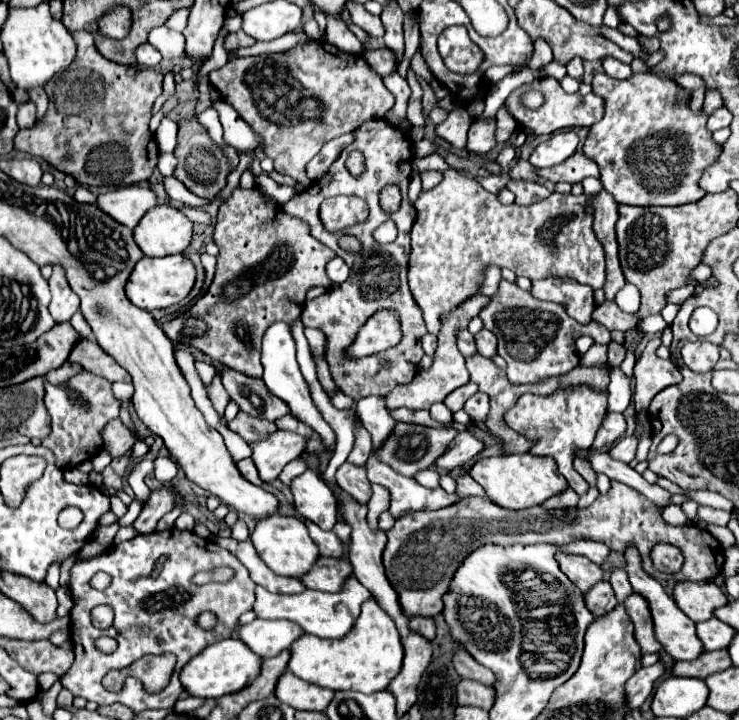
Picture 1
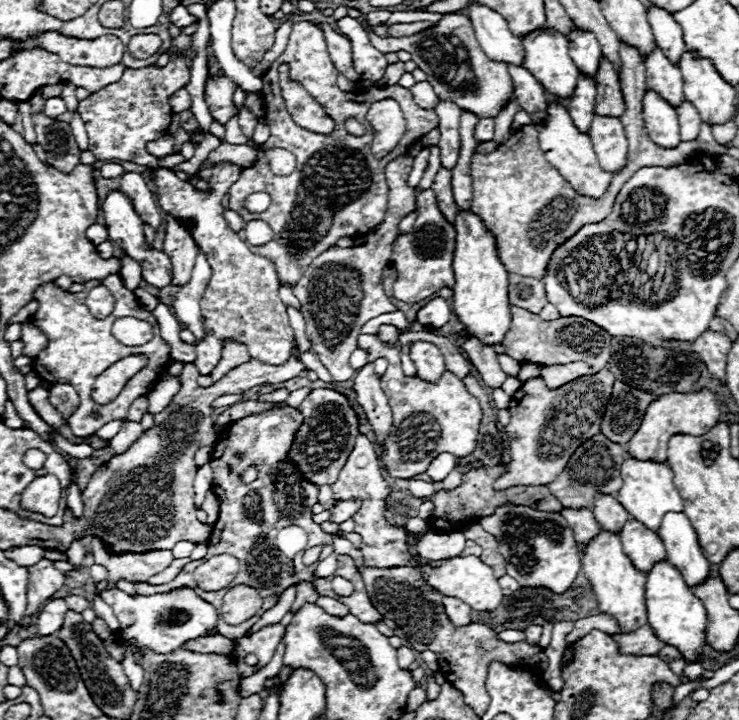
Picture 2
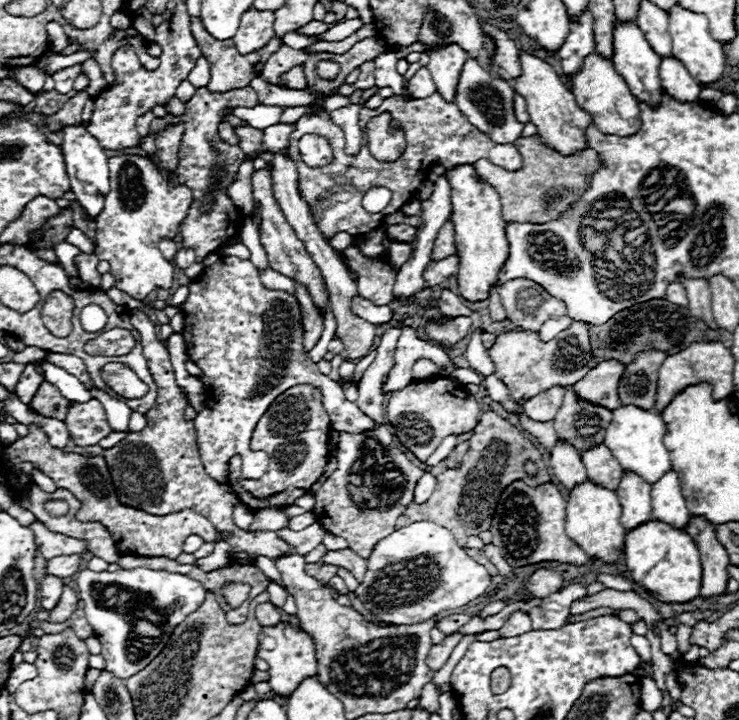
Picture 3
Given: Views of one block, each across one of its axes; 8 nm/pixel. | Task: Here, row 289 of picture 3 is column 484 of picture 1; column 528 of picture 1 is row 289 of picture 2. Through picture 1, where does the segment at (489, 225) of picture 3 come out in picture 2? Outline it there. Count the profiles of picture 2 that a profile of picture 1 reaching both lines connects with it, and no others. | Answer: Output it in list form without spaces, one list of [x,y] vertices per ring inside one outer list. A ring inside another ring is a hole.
[[[458,212],[456,216],[456,250],[454,274],[456,286],[452,296],[452,310],[464,324],[468,336],[478,338],[486,346],[502,344],[510,330],[510,302],[508,302],[508,272],[498,260],[494,236],[486,230],[480,216],[474,212]]]

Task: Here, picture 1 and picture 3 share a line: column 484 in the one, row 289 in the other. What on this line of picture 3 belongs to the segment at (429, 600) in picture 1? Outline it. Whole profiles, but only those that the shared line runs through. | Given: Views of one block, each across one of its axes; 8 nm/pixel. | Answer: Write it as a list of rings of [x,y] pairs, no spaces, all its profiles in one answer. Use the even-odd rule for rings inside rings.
[[[514,278],[510,282],[504,282],[498,288],[498,294],[500,294],[502,304],[506,308],[508,320],[512,320],[516,326],[526,328],[526,330],[540,330],[540,326],[546,320],[566,314],[566,308],[564,308],[564,304],[558,298],[550,296],[540,284],[534,284],[532,280],[526,280],[526,278]]]

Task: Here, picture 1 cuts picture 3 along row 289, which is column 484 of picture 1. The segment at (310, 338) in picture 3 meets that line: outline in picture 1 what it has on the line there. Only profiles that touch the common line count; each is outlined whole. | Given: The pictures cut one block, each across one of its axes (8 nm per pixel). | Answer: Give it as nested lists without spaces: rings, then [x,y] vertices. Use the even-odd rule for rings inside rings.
[[[472,294],[472,298],[466,298],[452,314],[444,314],[444,322],[440,326],[440,334],[438,334],[438,348],[436,348],[436,354],[434,354],[434,364],[432,368],[428,370],[418,370],[418,374],[414,376],[412,382],[408,384],[402,384],[402,386],[396,386],[384,400],[386,400],[386,406],[388,410],[394,410],[394,408],[430,408],[434,402],[442,402],[450,392],[454,392],[456,388],[464,386],[470,382],[470,374],[466,370],[466,364],[464,364],[464,356],[460,354],[458,346],[456,346],[456,334],[454,330],[458,326],[466,328],[470,318],[478,316],[480,310],[488,304],[488,296],[484,294]]]

